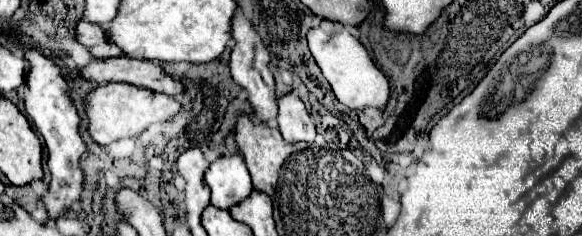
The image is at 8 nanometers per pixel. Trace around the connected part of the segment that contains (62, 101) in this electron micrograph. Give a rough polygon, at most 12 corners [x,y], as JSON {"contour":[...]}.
{"contour":[[25,54],[25,108],[43,134],[59,218],[81,196],[85,144],[59,68]]}

